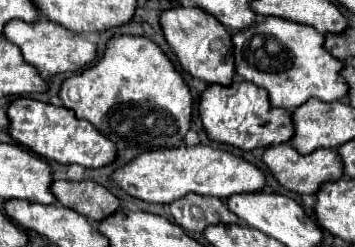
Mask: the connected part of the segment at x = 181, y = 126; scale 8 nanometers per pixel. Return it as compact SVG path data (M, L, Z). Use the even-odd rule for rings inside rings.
M112 35L96 63L64 79L60 99L116 145L116 165L148 149L182 145L192 119L192 97L176 67L158 45L136 35Z

